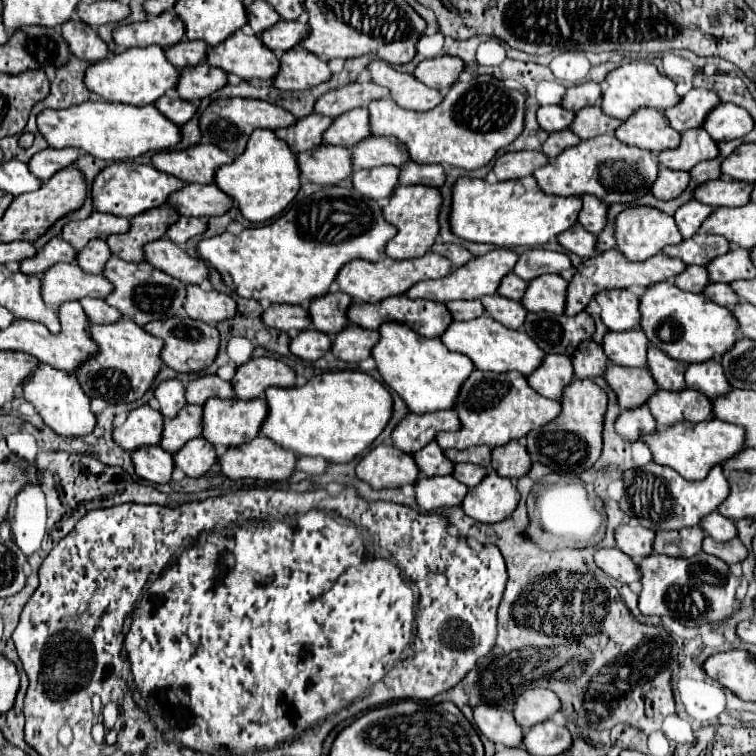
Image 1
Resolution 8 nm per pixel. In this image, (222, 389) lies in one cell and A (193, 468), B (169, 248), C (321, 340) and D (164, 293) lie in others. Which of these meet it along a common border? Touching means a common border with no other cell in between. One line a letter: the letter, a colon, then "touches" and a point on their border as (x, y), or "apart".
A: apart
B: apart
C: apart
D: apart

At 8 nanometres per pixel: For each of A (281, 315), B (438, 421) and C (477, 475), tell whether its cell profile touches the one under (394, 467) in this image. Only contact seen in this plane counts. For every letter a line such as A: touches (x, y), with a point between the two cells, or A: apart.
A: apart
B: touches (401, 449)
C: apart

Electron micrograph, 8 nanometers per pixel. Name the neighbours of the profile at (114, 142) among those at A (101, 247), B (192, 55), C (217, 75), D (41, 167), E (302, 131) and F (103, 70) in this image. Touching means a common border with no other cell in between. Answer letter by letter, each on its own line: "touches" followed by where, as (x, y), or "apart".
A: apart
B: apart
C: apart
D: touches (66, 147)
E: apart
F: touches (125, 103)

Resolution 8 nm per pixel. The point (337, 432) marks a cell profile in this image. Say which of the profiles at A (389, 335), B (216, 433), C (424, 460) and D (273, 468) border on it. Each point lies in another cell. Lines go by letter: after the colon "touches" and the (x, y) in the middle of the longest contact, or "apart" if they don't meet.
A: touches (386, 386)
B: touches (267, 414)
C: apart
D: touches (279, 444)

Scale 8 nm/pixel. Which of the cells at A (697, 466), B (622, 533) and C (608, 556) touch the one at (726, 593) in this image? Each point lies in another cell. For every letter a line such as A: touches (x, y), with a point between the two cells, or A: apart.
A: apart
B: touches (646, 556)
C: touches (639, 572)

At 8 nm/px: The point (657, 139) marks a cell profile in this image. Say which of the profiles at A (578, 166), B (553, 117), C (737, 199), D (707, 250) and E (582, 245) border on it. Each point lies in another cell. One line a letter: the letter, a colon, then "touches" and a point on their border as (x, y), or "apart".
A: touches (634, 145)
B: apart
C: apart
D: apart
E: apart

